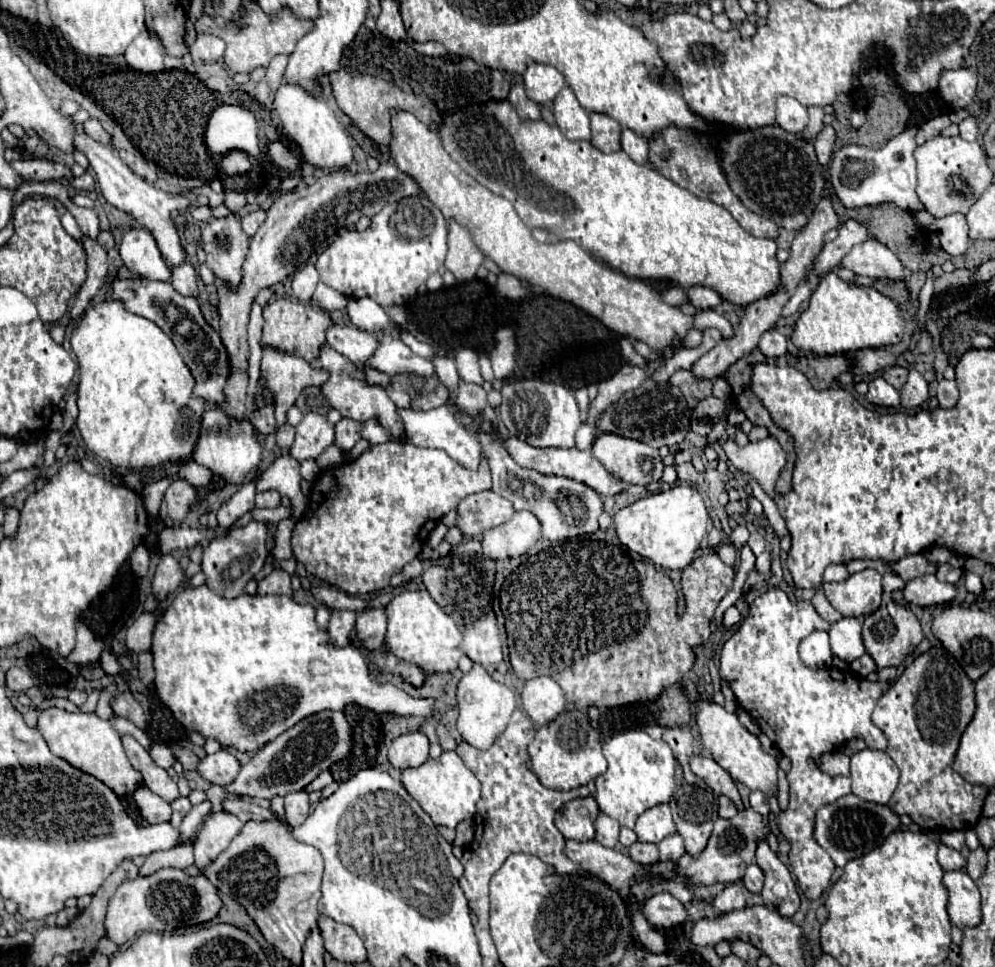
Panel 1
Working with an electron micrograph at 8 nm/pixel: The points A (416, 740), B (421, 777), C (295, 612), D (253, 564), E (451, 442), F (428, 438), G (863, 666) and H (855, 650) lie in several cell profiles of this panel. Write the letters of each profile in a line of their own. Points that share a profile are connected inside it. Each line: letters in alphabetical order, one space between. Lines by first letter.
A
B
C
D
E F
G
H

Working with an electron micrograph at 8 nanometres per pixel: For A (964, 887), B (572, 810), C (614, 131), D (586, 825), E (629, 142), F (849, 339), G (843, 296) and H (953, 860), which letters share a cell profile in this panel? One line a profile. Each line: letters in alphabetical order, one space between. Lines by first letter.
A
B D
C
E
F G
H

